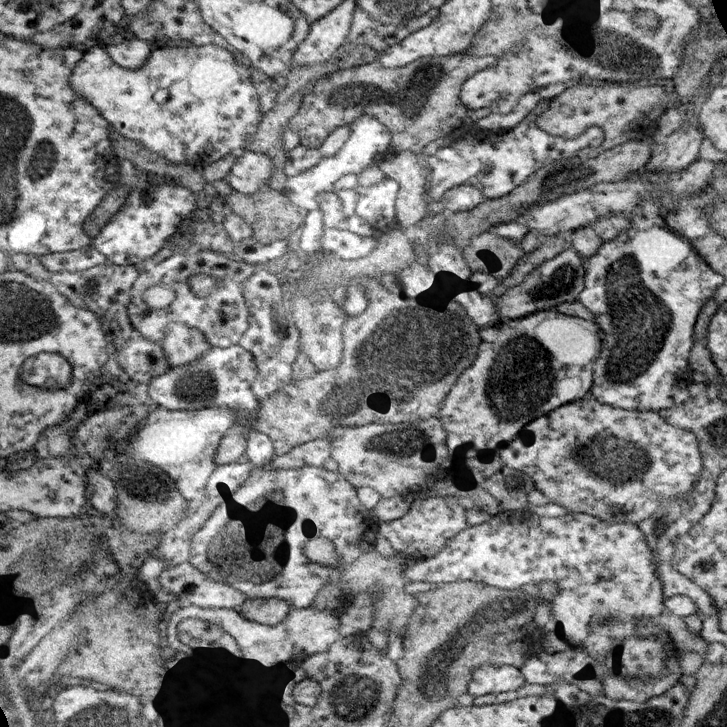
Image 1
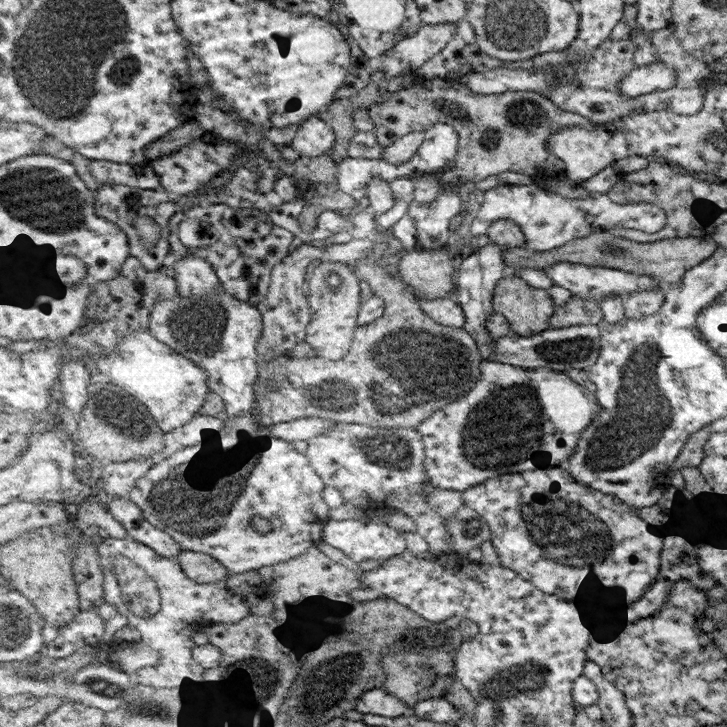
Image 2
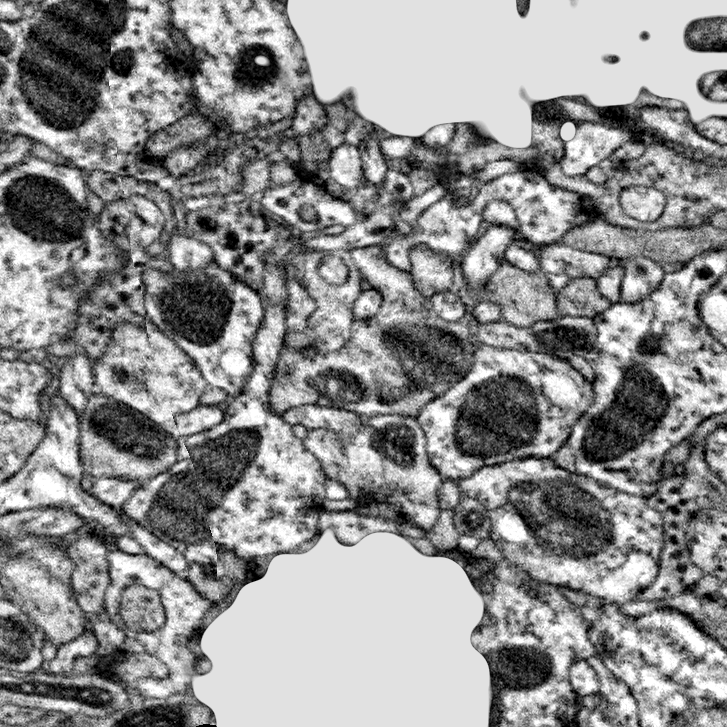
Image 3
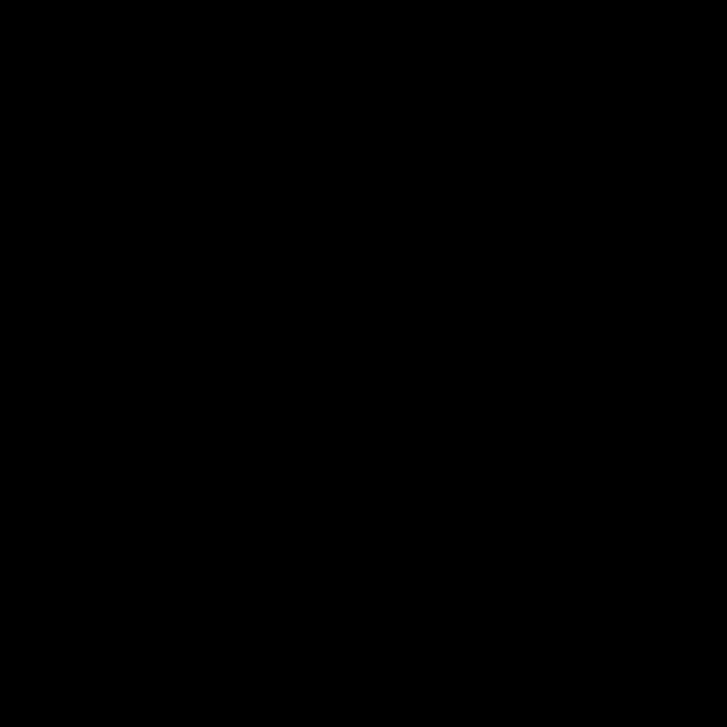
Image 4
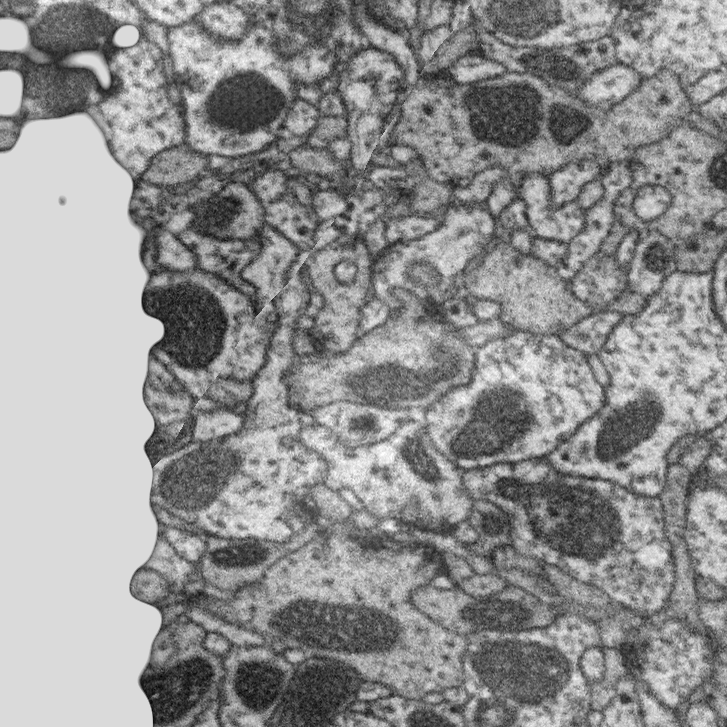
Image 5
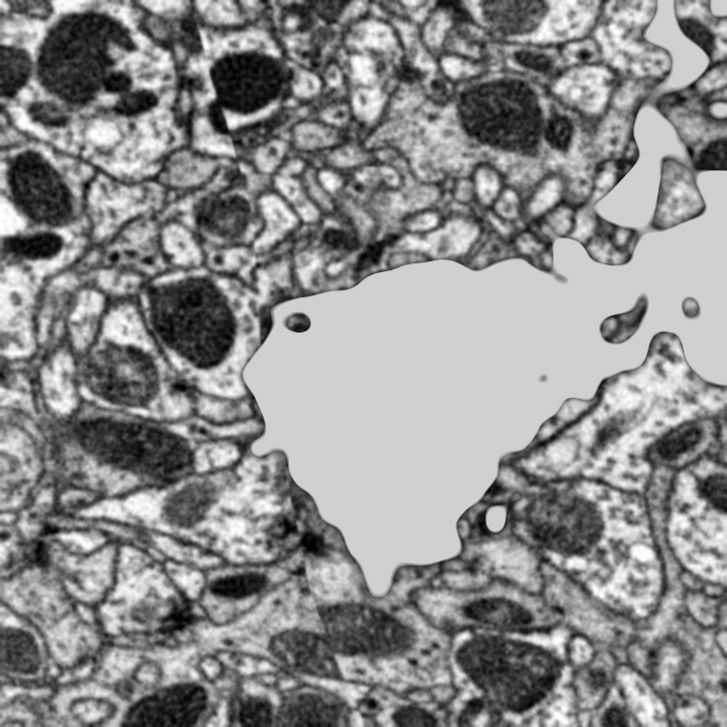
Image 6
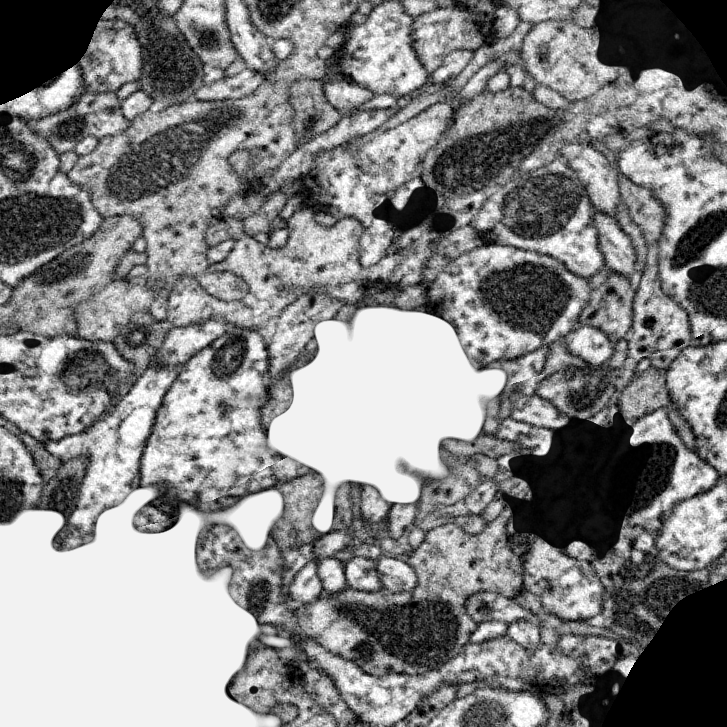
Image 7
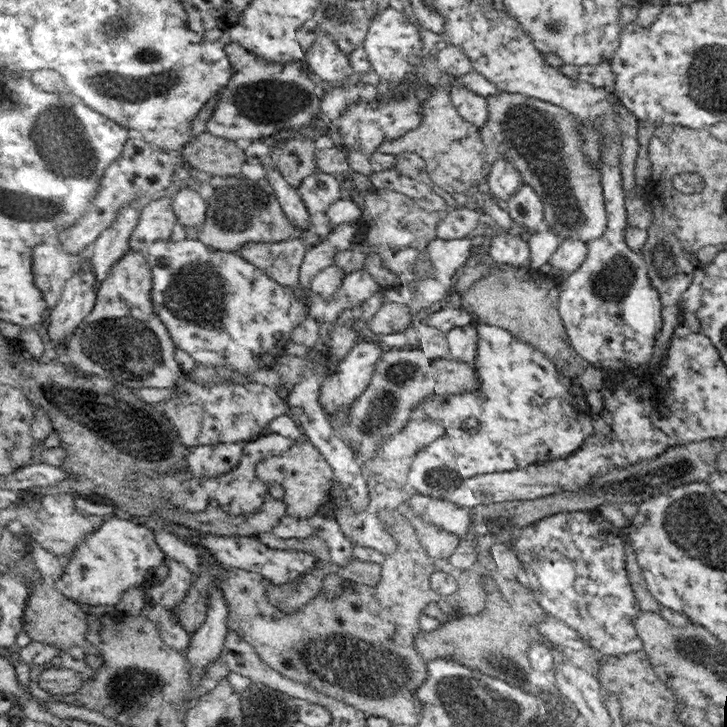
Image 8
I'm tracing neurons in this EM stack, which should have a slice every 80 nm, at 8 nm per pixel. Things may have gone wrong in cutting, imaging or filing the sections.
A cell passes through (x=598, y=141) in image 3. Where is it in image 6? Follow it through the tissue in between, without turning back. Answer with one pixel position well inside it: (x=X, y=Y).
(x=550, y=192)

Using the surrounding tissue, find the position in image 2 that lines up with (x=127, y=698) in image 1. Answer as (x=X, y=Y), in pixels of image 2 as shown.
(x=32, y=605)

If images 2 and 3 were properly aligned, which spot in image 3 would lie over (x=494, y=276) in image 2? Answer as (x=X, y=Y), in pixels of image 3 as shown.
(x=492, y=265)

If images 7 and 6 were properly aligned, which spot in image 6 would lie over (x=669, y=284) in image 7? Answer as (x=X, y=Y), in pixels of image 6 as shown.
(x=75, y=231)

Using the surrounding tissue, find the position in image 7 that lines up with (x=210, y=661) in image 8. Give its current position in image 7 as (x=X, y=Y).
(x=249, y=60)

